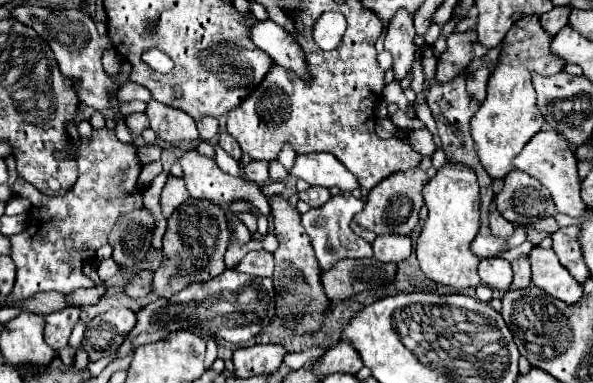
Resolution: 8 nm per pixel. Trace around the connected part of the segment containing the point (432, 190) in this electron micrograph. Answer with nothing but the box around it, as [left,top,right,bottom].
[416,164,480,290]

